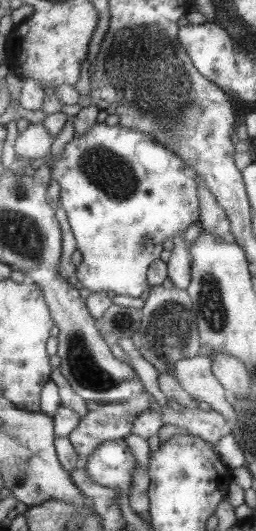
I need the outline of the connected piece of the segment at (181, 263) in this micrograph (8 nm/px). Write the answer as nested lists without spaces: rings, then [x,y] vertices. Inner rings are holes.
[[[195,222],[185,233],[176,234],[172,239],[175,245],[166,263],[168,264],[168,277],[173,282],[173,286],[178,289],[187,289],[191,282],[191,264],[193,264],[190,254],[190,247],[193,244],[191,235],[198,227],[198,222]]]

